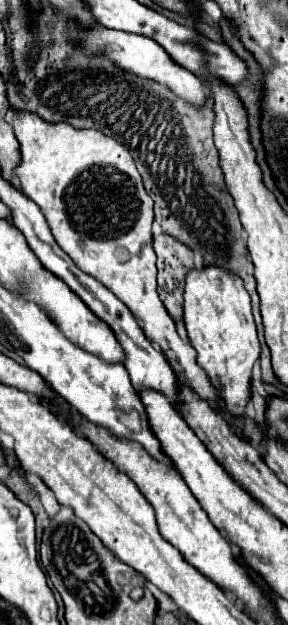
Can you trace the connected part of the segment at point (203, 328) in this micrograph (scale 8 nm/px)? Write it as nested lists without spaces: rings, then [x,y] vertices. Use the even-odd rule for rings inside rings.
[[[203,266],[203,268],[191,268],[185,276],[185,304],[183,304],[183,316],[187,334],[191,340],[191,346],[197,350],[197,364],[207,372],[211,384],[219,390],[223,402],[223,408],[231,414],[239,414],[245,410],[249,400],[249,386],[253,376],[253,364],[259,358],[259,340],[255,332],[255,322],[251,314],[251,300],[241,284],[239,276],[233,276],[233,272],[225,272],[217,266]]]

